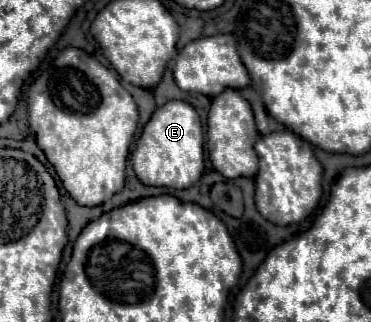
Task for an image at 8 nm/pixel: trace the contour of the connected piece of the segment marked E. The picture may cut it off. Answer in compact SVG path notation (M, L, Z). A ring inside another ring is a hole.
M170 100L160 106L144 126L136 150L132 152L136 176L146 186L190 188L204 172L204 132L198 112L182 100Z

